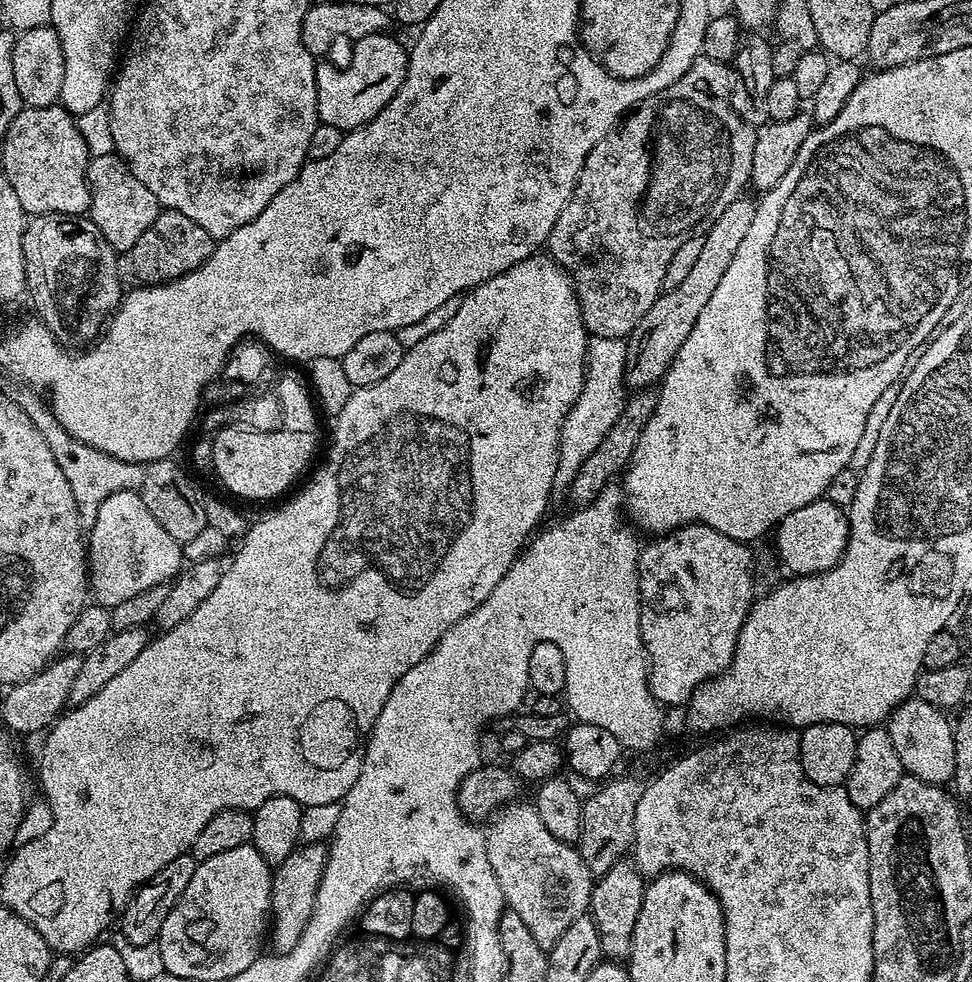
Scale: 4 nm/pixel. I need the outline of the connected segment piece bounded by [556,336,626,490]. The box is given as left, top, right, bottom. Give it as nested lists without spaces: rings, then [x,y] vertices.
[[[592,336],[588,342],[588,369],[584,372],[582,394],[574,402],[574,406],[566,414],[560,431],[560,453],[558,454],[558,470],[556,471],[556,488],[567,489],[578,474],[582,462],[590,458],[598,450],[602,438],[618,422],[618,414],[624,408],[626,385],[626,343],[618,338],[602,338]]]

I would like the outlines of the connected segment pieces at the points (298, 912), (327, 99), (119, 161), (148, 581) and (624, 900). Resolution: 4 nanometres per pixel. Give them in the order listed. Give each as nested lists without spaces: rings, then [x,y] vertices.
[[[301,843],[281,864],[275,865],[272,873],[272,906],[270,909],[270,940],[273,949],[286,953],[300,942],[313,919],[316,910],[316,895],[324,867],[328,861],[328,849],[323,843]]]
[[[379,32],[355,41],[351,45],[352,57],[345,68],[335,68],[326,62],[317,63],[318,114],[321,124],[341,130],[361,128],[370,122],[398,94],[408,69],[409,49],[404,48],[392,34]]]
[[[115,152],[91,157],[88,161],[88,189],[90,190],[90,218],[98,226],[100,236],[117,254],[131,253],[134,242],[154,226],[154,218],[162,205],[130,170],[130,166]]]
[[[129,490],[105,496],[96,504],[96,517],[86,536],[86,559],[91,595],[110,610],[150,586],[169,583],[181,571],[182,546],[158,526],[139,491]]]
[[[628,858],[610,866],[610,870],[606,870],[606,874],[593,883],[588,912],[598,926],[600,951],[609,961],[624,962],[632,954],[634,922],[638,922],[638,910],[642,910],[645,887],[645,877],[641,876],[635,863]]]

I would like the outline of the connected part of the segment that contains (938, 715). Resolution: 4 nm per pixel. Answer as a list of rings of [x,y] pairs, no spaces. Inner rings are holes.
[[[909,698],[894,708],[886,721],[891,741],[898,750],[899,760],[909,775],[928,784],[947,785],[954,772],[953,723],[941,709],[921,700]]]

